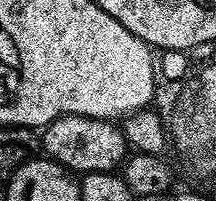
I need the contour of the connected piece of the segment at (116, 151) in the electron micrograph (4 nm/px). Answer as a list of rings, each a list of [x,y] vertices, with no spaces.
[[[61,116],[41,129],[42,148],[47,157],[74,174],[113,172],[127,159],[128,143],[121,127],[91,116]]]

